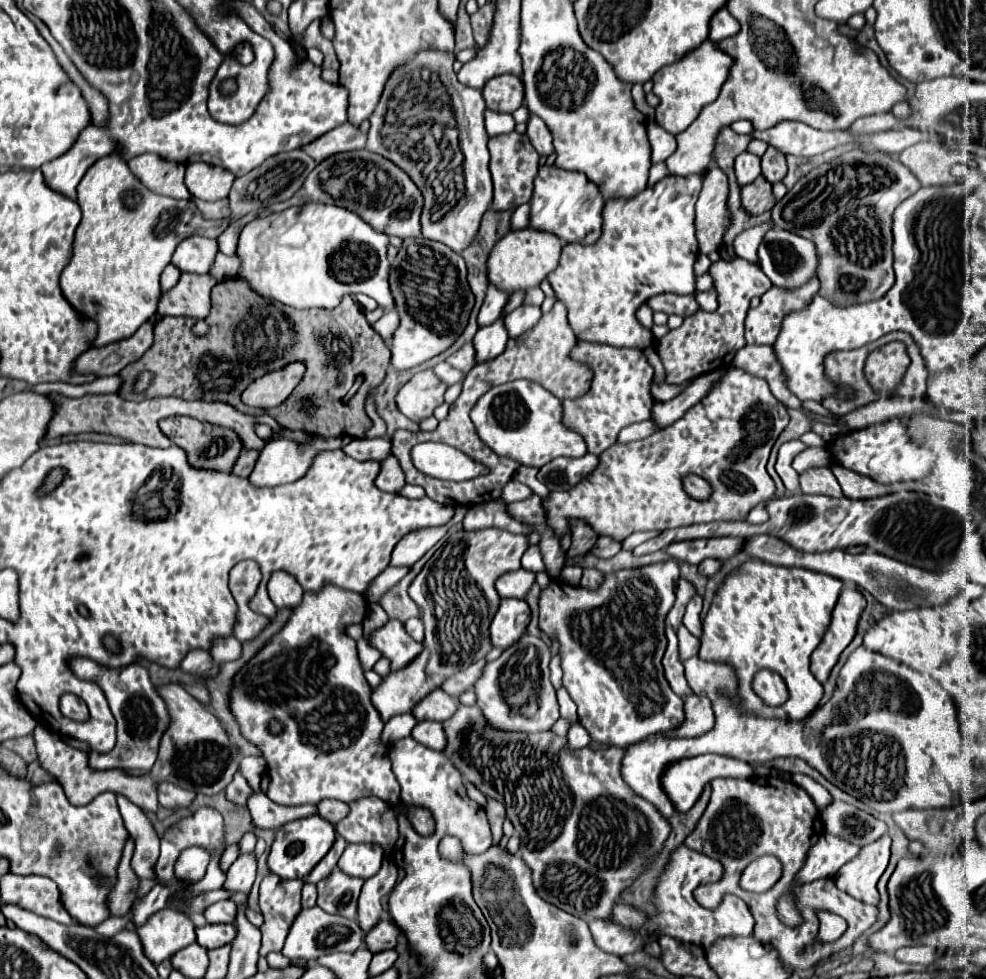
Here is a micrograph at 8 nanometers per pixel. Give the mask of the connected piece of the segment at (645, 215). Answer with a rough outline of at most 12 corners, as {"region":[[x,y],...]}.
{"region":[[703,174],[609,200],[547,276],[579,340],[647,348],[635,310],[695,294]]}

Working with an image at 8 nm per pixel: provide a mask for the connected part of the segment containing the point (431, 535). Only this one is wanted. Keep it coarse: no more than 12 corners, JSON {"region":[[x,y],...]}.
{"region":[[455,518],[429,530],[407,534],[393,550],[391,566],[413,566],[445,532],[463,520]]}

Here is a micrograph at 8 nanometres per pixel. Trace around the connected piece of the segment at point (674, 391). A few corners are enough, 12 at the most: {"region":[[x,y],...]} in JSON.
{"region":[[687,380],[681,386],[661,384],[651,386],[651,394],[655,400],[665,402],[675,398],[681,390],[689,386]]}

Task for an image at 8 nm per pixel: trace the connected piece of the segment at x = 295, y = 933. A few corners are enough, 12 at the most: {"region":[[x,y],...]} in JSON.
{"region":[[303,908],[283,956],[315,960],[353,952],[363,942],[357,920]]}

